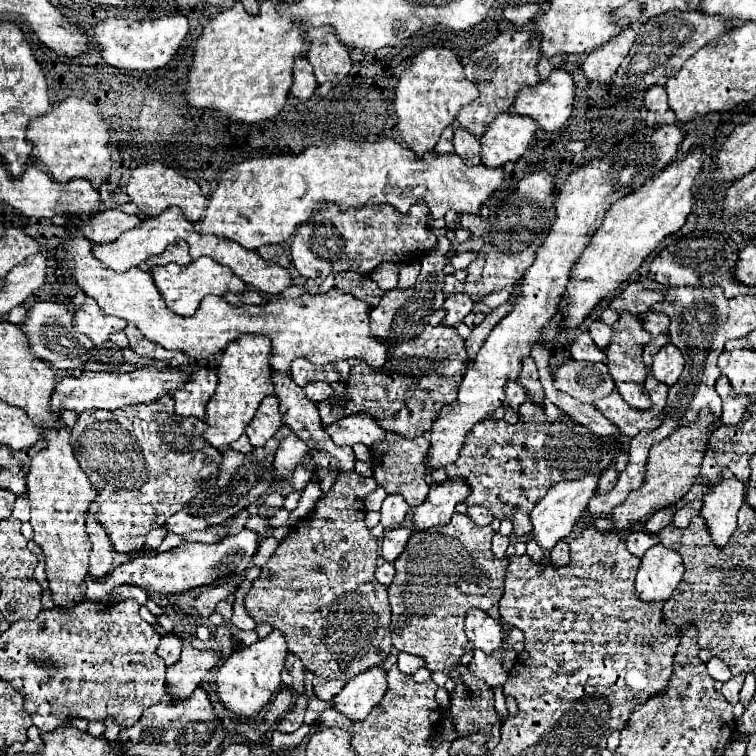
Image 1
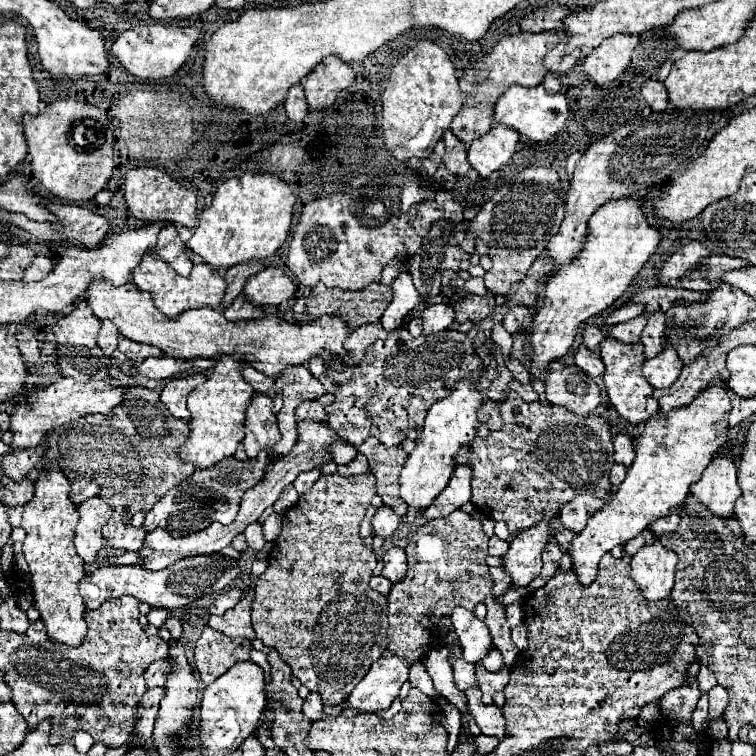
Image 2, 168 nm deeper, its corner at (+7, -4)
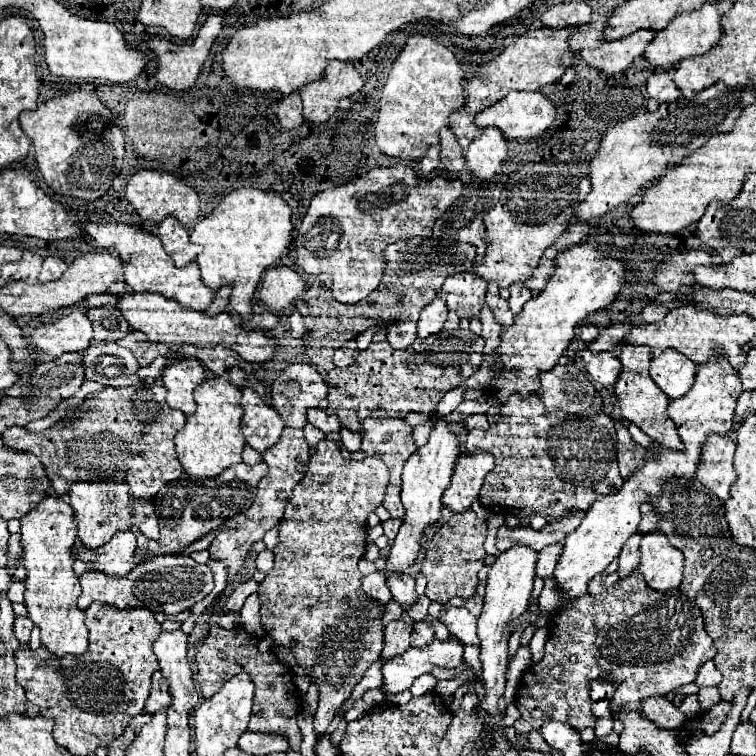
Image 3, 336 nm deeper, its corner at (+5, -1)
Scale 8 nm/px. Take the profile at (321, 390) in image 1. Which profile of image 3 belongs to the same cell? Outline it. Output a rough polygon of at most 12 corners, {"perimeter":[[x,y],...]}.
{"perimeter":[[308,409],[308,423],[324,433],[342,427],[334,413]]}

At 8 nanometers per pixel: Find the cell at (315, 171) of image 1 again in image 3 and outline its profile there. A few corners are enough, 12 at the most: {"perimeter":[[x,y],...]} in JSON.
{"perimeter":[[238,187],[190,231],[210,289],[250,319],[262,271],[290,245],[288,203]]}

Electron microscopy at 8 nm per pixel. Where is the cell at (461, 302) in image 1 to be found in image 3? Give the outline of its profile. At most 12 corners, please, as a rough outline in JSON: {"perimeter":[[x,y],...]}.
{"perimeter":[[436,297],[420,313],[418,337],[442,331],[446,303]]}

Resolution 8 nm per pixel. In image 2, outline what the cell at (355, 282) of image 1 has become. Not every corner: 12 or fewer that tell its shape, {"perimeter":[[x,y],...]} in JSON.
{"perimeter":[[320,282],[304,316],[338,316],[352,332],[380,320],[392,302],[390,284],[340,292]]}

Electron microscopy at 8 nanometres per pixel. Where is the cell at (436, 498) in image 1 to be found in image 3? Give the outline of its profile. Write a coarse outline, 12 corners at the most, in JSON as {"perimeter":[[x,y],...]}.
{"perimeter":[[464,453],[456,463],[442,505],[470,509],[494,457]]}

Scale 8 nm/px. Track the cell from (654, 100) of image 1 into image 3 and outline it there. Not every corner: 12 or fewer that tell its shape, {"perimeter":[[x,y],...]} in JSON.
{"perimeter":[[664,72],[653,73],[646,88],[650,97],[670,103],[682,97]]}

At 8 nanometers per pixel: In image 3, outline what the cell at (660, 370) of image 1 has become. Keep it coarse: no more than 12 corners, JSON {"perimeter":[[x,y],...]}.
{"perimeter":[[676,349],[650,363],[650,377],[672,399],[692,387],[696,363]]}

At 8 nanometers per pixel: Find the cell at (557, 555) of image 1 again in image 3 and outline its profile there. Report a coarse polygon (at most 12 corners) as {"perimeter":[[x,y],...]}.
{"perimeter":[[560,543],[544,547],[538,555],[536,575],[550,577],[562,553]]}

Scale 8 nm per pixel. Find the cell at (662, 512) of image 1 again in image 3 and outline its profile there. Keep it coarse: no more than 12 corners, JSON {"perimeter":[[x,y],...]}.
{"perimeter":[[634,533],[618,555],[618,573],[626,577],[640,563],[642,533]]}

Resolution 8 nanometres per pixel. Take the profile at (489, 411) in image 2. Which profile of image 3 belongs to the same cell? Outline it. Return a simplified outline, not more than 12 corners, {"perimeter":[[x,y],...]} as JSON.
{"perimeter":[[486,415],[466,417],[464,427],[470,429],[488,429]]}

